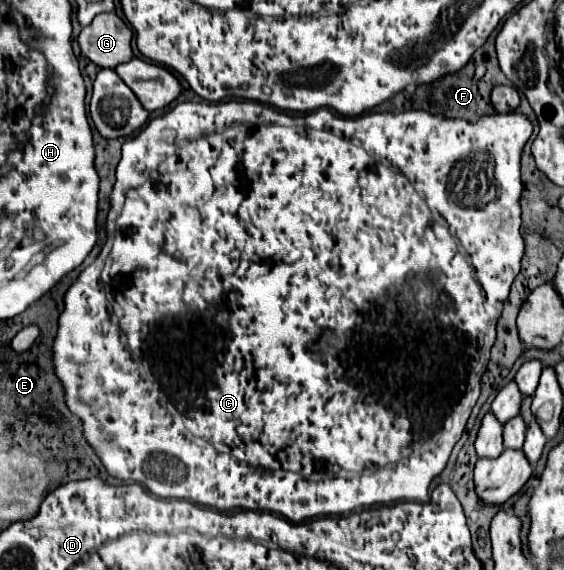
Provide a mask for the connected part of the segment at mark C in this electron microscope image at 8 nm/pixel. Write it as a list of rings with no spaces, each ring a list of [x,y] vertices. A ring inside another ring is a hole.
[[[188,101],[188,103],[178,103],[166,115],[152,119],[136,137],[128,139],[122,145],[122,159],[116,169],[116,183],[110,193],[110,213],[106,219],[108,234],[113,235],[116,231],[114,245],[106,259],[106,265],[104,265],[104,255],[100,255],[92,265],[88,265],[80,273],[74,285],[66,291],[64,311],[60,313],[60,319],[58,319],[58,335],[52,345],[52,367],[54,367],[54,375],[60,379],[64,387],[66,407],[70,409],[72,415],[76,415],[82,421],[84,439],[94,449],[96,457],[100,459],[108,475],[114,479],[122,479],[122,481],[142,483],[152,495],[162,497],[162,499],[190,499],[192,503],[214,507],[218,511],[232,511],[232,509],[270,511],[270,513],[278,513],[286,517],[292,523],[300,523],[300,521],[314,517],[346,515],[346,513],[352,513],[364,507],[372,507],[372,505],[394,505],[400,501],[428,501],[430,499],[428,487],[432,479],[444,471],[448,457],[452,453],[452,447],[462,437],[462,431],[472,413],[472,407],[476,405],[480,397],[480,379],[488,365],[490,347],[494,343],[494,337],[490,333],[490,315],[484,309],[484,303],[490,303],[492,307],[500,309],[502,303],[508,299],[514,277],[520,273],[520,261],[524,255],[524,237],[520,233],[520,225],[522,225],[522,219],[520,219],[520,213],[522,213],[520,211],[520,193],[522,193],[520,157],[522,157],[522,149],[526,141],[530,139],[532,131],[534,131],[532,123],[520,113],[484,115],[478,121],[466,121],[466,119],[452,119],[446,115],[432,115],[422,109],[402,111],[396,115],[394,113],[370,113],[362,117],[342,117],[338,113],[332,113],[330,109],[318,109],[318,111],[296,117],[296,115],[286,115],[282,111],[276,111],[274,107],[252,103],[252,101],[224,101],[224,103],[210,103],[210,105]],[[108,303],[112,307],[112,315],[116,315],[116,323],[110,319]],[[120,333],[126,335],[128,347],[120,343]],[[146,463],[154,465],[154,471],[146,473],[144,469]]]

